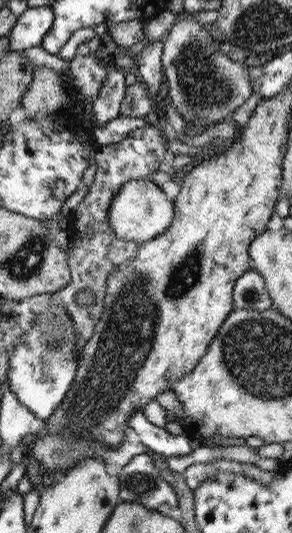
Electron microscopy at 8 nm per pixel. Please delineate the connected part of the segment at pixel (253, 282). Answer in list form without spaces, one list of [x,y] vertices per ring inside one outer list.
[[[254,269],[236,280],[235,309],[264,311],[273,306],[264,278]]]

